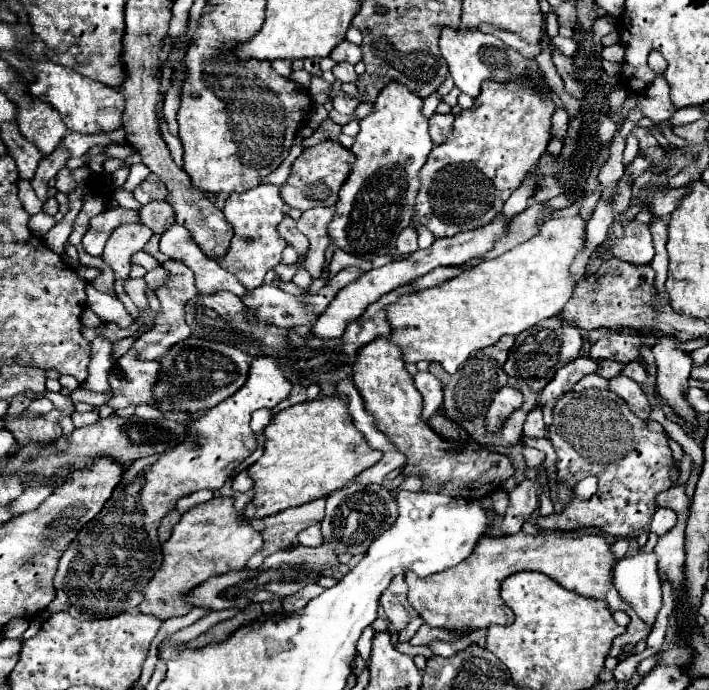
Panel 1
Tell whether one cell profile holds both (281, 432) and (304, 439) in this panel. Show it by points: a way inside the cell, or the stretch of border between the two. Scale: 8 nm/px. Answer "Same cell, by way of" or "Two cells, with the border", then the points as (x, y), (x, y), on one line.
Same cell, by way of (293, 437)

